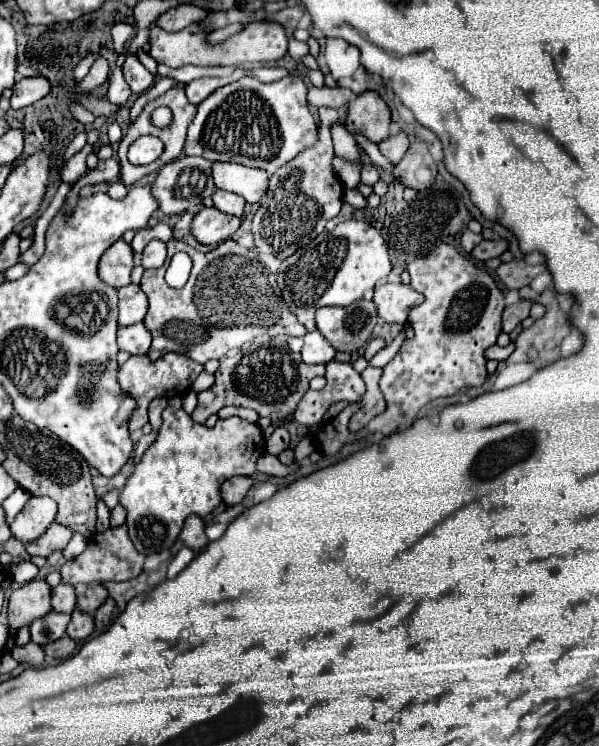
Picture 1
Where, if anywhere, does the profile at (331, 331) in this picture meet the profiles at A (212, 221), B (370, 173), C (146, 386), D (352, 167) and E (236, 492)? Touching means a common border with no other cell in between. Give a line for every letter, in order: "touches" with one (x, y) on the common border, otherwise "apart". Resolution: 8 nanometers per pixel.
A: apart
B: apart
C: apart
D: apart
E: apart

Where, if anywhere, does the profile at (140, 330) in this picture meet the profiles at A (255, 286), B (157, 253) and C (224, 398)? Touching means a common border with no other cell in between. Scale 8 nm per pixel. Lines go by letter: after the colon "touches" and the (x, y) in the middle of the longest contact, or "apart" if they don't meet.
A: touches (151, 335)
B: apart
C: apart

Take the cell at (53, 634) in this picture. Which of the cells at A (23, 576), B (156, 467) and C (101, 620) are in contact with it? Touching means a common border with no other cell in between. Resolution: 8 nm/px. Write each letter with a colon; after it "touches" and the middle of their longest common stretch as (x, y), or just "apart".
A: apart
B: apart
C: apart

